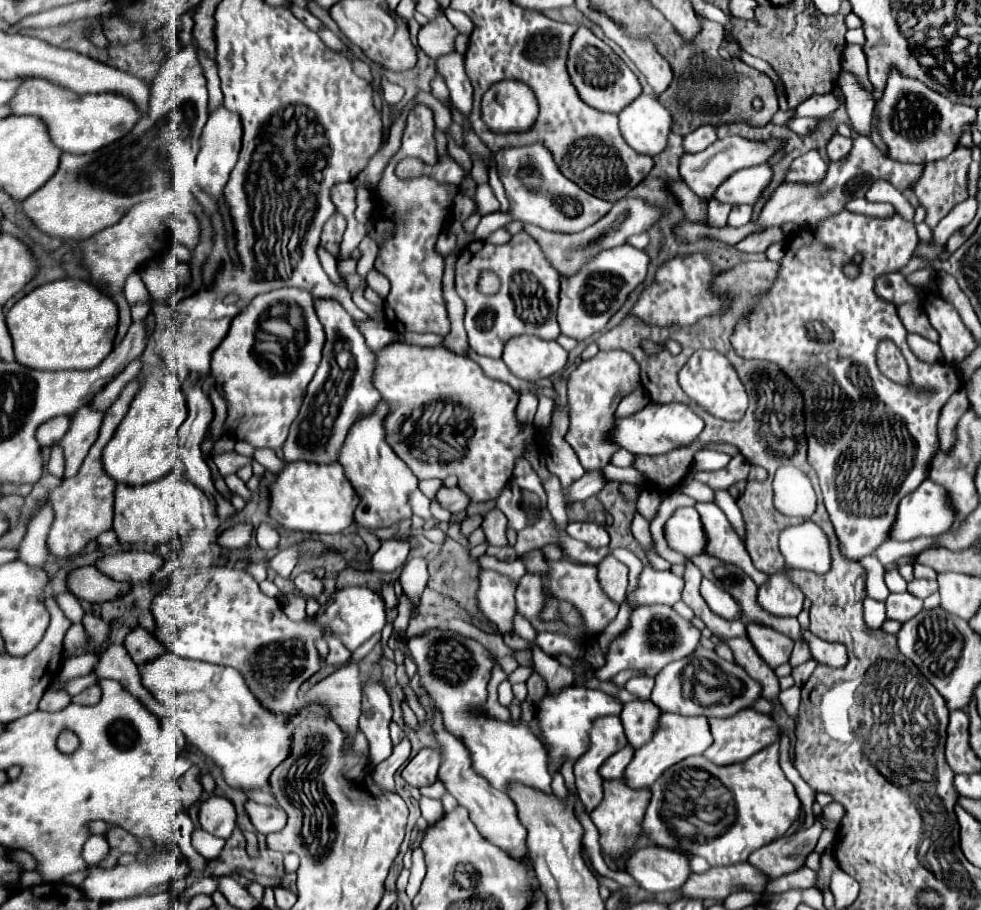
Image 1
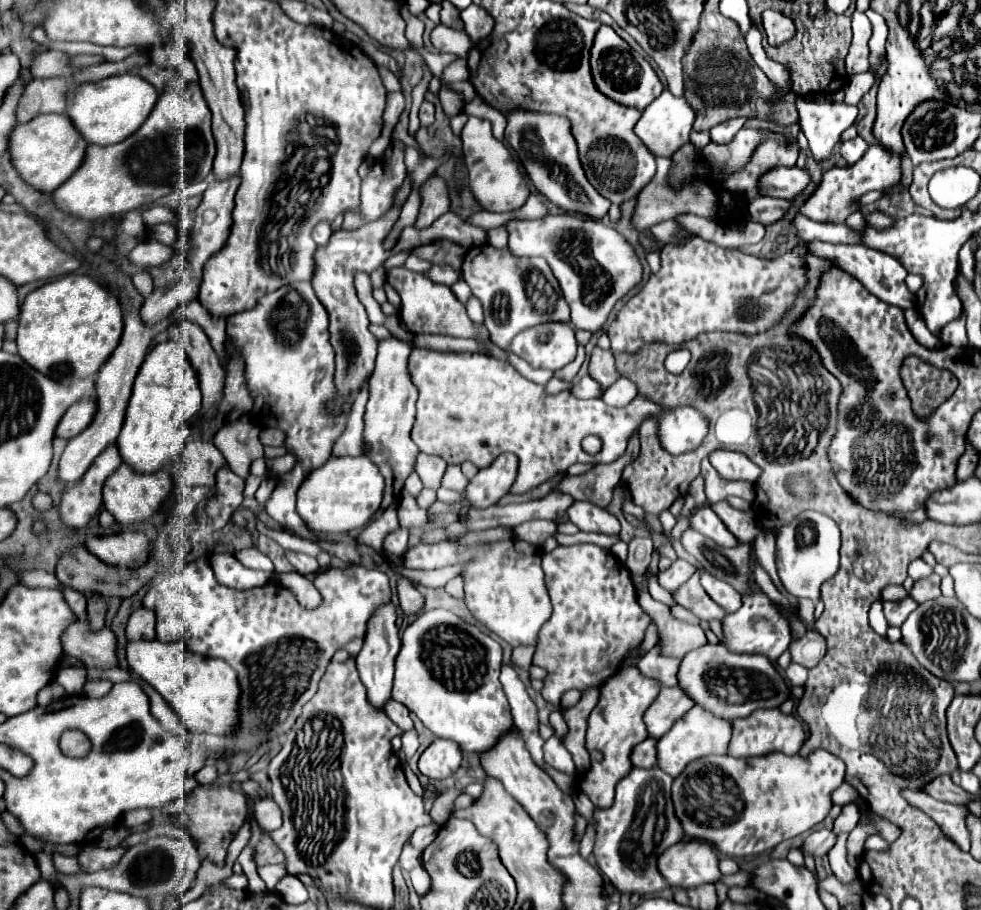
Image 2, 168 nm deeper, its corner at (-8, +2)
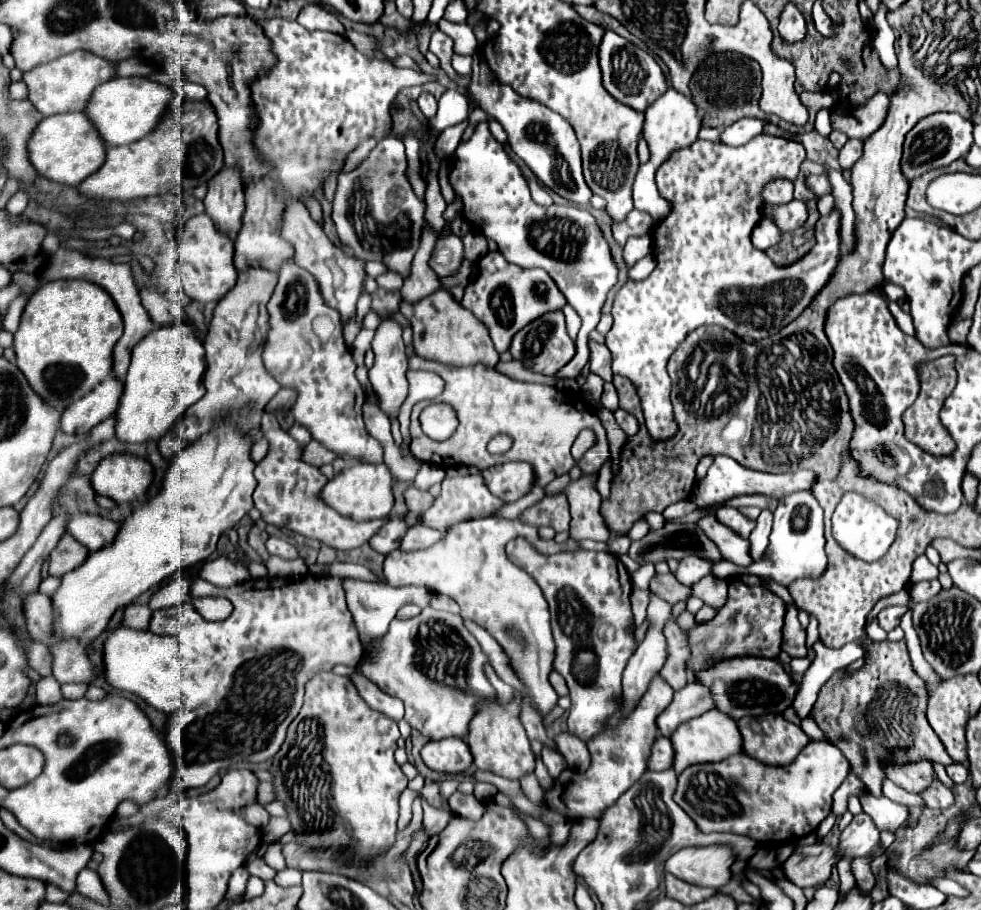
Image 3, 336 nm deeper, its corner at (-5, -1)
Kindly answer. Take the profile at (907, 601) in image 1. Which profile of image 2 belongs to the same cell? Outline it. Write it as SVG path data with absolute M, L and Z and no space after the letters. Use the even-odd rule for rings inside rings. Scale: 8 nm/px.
M907 597L905 601L897 601L897 603L893 603L893 601L883 601L885 617L887 617L887 623L889 623L891 627L901 627L903 621L909 617L909 613L911 613L915 607L917 607L917 603L915 603L911 597Z

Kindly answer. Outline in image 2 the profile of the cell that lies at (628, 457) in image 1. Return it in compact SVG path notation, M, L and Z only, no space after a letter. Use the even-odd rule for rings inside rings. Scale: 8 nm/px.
M635 433L628 442L627 451L621 459L617 459L611 465L595 465L591 471L583 475L567 475L561 479L553 491L567 491L575 499L591 501L597 505L607 507L613 499L613 489L621 481L621 471L627 465L627 461L635 459L640 451L639 433Z

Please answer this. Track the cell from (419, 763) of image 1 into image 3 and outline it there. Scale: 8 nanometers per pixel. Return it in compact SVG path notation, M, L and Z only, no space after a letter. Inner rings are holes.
M444 738L438 742L428 742L420 756L430 770L444 774L460 774L472 764L470 748L460 738Z

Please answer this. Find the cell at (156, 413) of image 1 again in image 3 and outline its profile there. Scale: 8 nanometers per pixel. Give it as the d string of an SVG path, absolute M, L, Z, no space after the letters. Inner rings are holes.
M186 324L160 326L154 332L150 332L150 336L146 336L132 350L132 364L124 378L124 392L120 396L120 404L116 410L116 438L128 444L146 444L150 440L158 442L162 436L166 436L166 432L170 432L170 426L182 420L186 408L190 408L190 404L198 402L204 396L206 392L202 384L204 370L206 370L204 346L198 342L194 332Z

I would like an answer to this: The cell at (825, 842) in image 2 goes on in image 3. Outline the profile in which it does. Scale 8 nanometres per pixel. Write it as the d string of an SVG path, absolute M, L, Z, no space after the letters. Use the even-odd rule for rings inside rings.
M864 812L854 816L850 826L840 834L838 848L842 848L850 860L856 856L868 856L870 852L874 852L874 858L882 856L882 848L878 848L878 830L870 816Z

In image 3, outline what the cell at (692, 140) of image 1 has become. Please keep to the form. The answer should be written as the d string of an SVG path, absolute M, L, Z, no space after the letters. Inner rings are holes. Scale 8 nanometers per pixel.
M742 118L734 124L730 124L728 128L722 130L720 134L720 142L728 144L728 146L742 146L746 144L750 138L754 138L756 134L762 132L764 128L764 120L758 120L758 118Z

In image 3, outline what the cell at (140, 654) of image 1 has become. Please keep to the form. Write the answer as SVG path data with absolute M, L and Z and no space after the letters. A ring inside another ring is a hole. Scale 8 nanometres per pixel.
M130 604L124 612L124 628L132 628L132 630L148 630L148 620L152 616L152 610L148 606L140 606L140 604Z

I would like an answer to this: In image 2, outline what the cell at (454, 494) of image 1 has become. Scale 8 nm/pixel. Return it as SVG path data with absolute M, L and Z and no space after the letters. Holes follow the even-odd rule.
M501 453L493 465L481 469L465 489L465 497L473 503L473 507L489 507L495 505L501 497L505 497L515 483L517 477L517 457L513 453Z

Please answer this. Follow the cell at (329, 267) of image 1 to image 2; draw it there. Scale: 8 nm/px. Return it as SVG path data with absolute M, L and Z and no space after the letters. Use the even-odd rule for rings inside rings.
M323 221L317 229L313 229L313 239L315 239L315 243L317 243L317 245L327 243L327 241L329 241L329 237L331 237L331 223Z

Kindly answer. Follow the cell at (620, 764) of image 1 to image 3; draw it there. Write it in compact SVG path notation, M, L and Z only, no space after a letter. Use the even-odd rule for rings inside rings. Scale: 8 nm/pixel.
M658 736L652 744L652 752L648 758L648 770L668 770L674 760L674 750L670 738Z

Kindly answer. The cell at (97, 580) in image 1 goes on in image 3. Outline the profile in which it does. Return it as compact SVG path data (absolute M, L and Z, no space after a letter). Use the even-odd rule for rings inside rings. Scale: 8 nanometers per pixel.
M64 532L62 540L56 544L54 552L50 554L50 576L64 576L66 572L78 568L88 556L88 548L78 544L68 532Z

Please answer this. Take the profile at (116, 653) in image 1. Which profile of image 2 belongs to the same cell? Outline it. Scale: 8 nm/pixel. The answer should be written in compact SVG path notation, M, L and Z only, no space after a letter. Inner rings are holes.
M75 619L75 623L71 623L63 631L61 647L65 655L81 659L83 665L101 669L117 667L115 635L107 627L103 627L101 631L91 631L87 621Z

